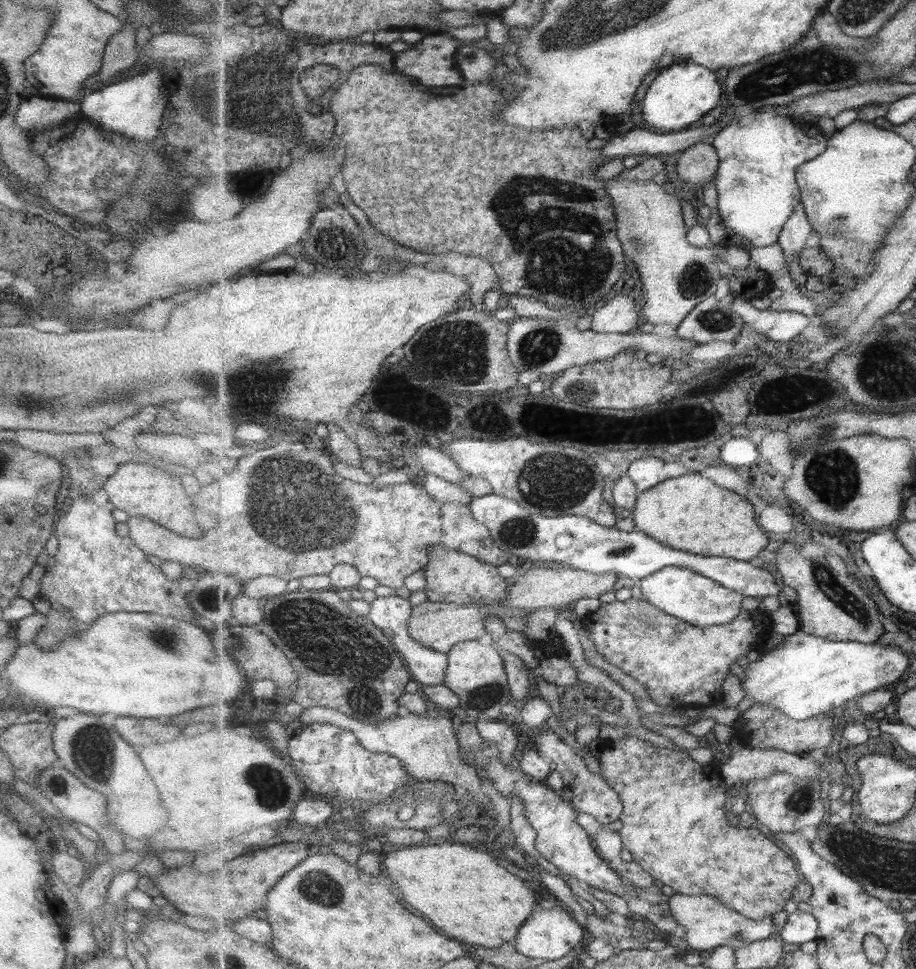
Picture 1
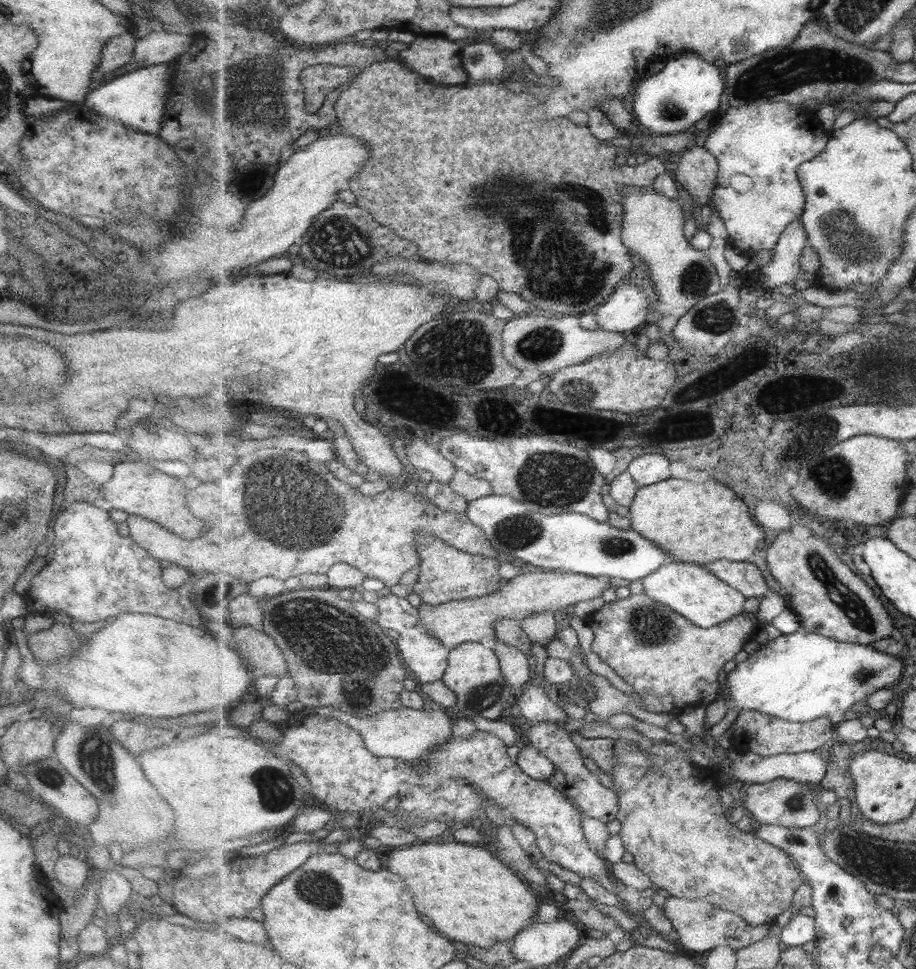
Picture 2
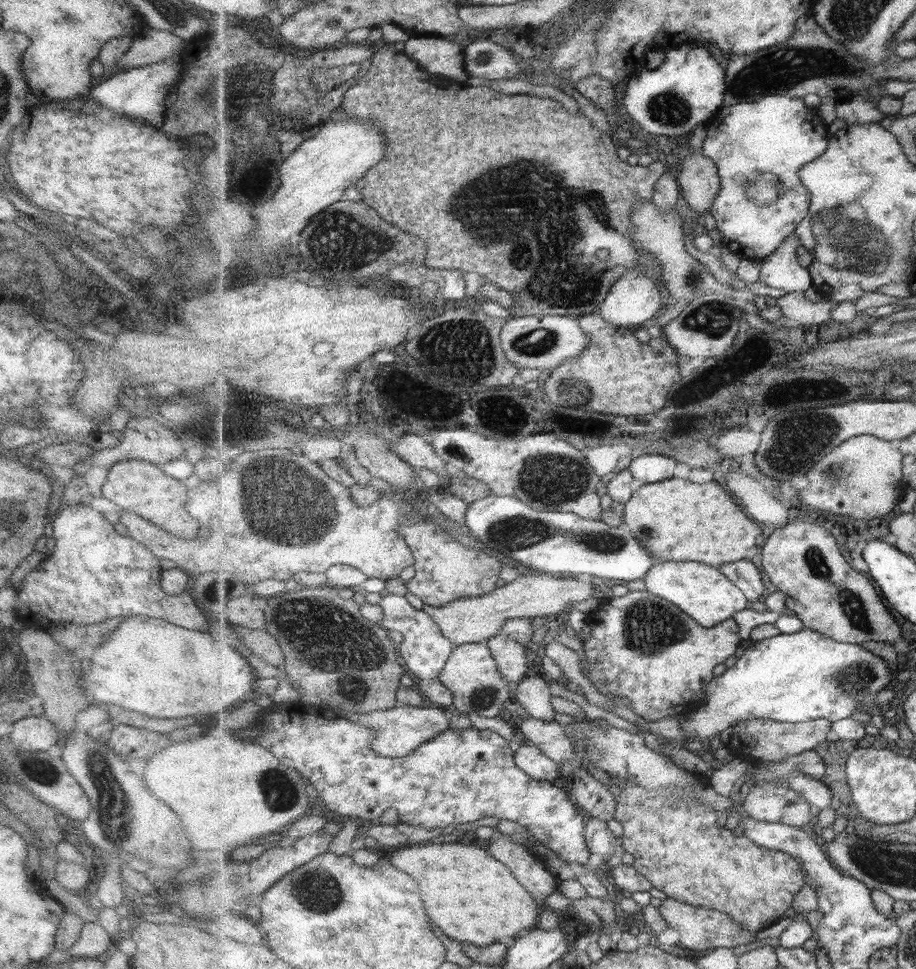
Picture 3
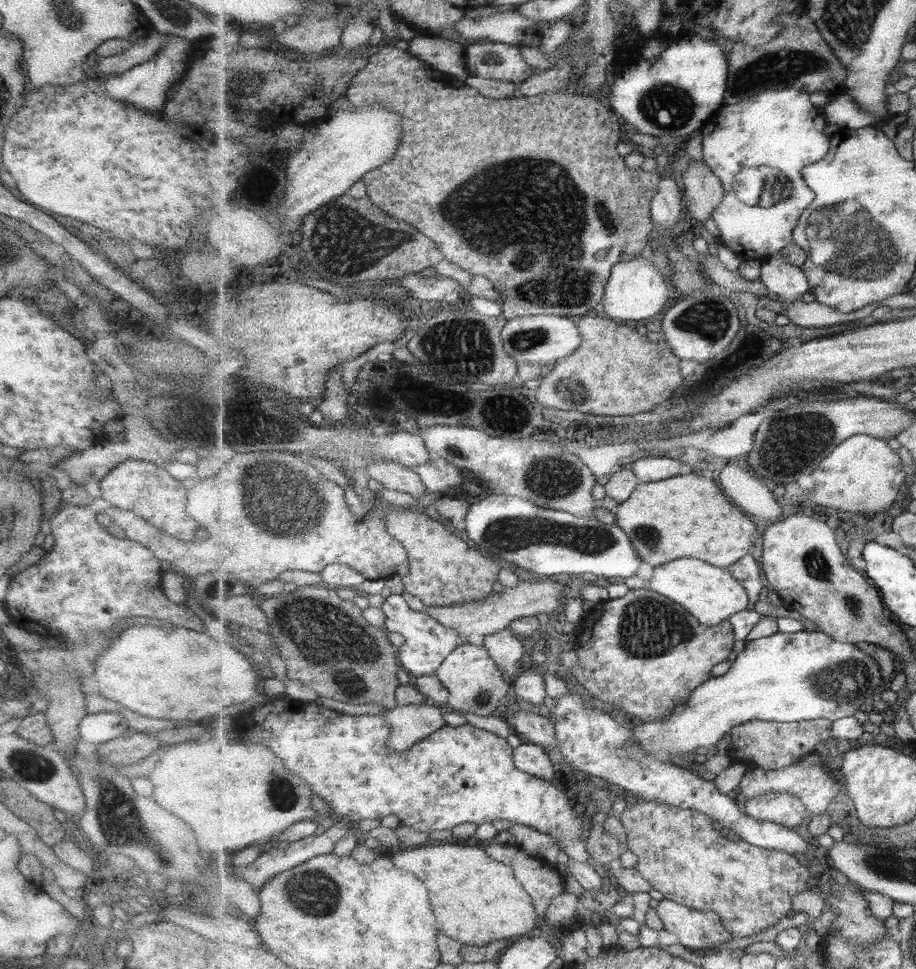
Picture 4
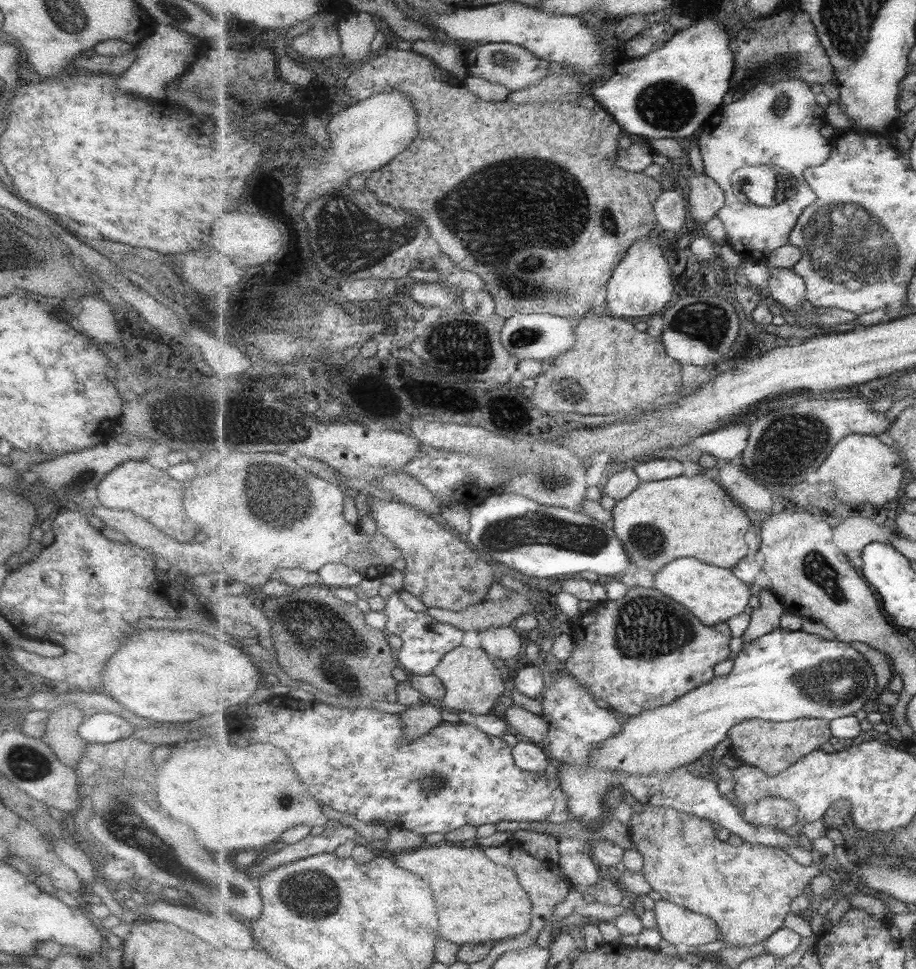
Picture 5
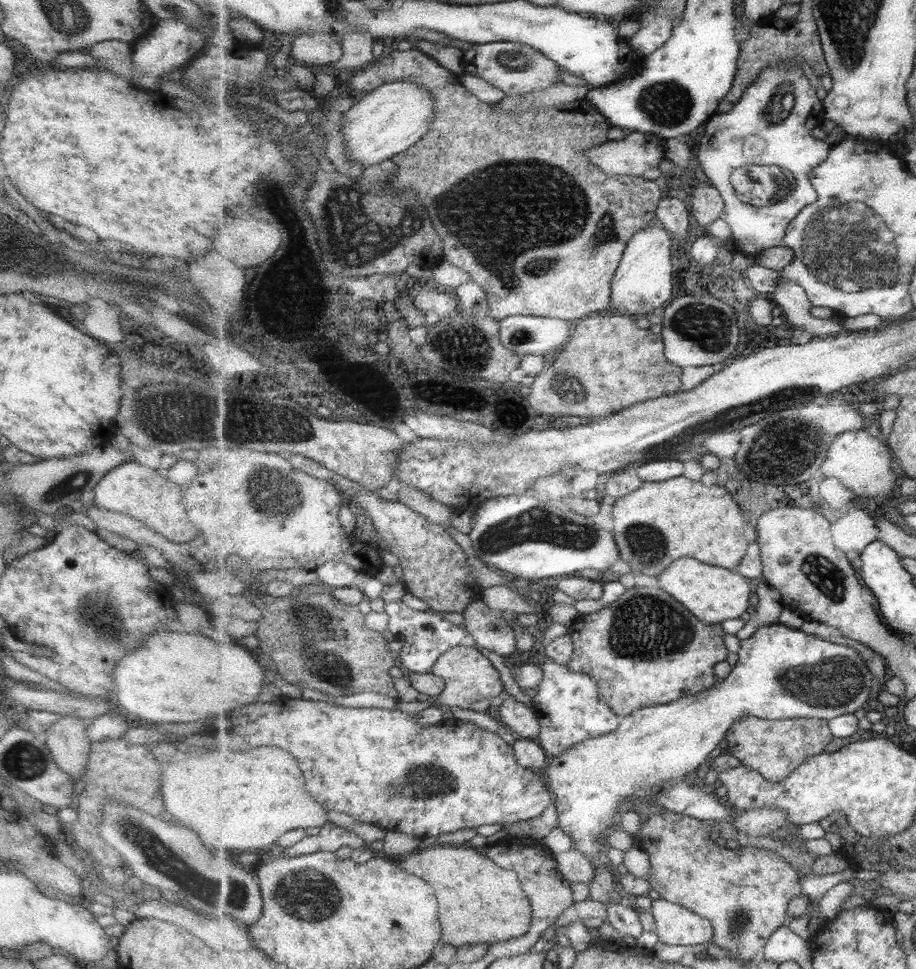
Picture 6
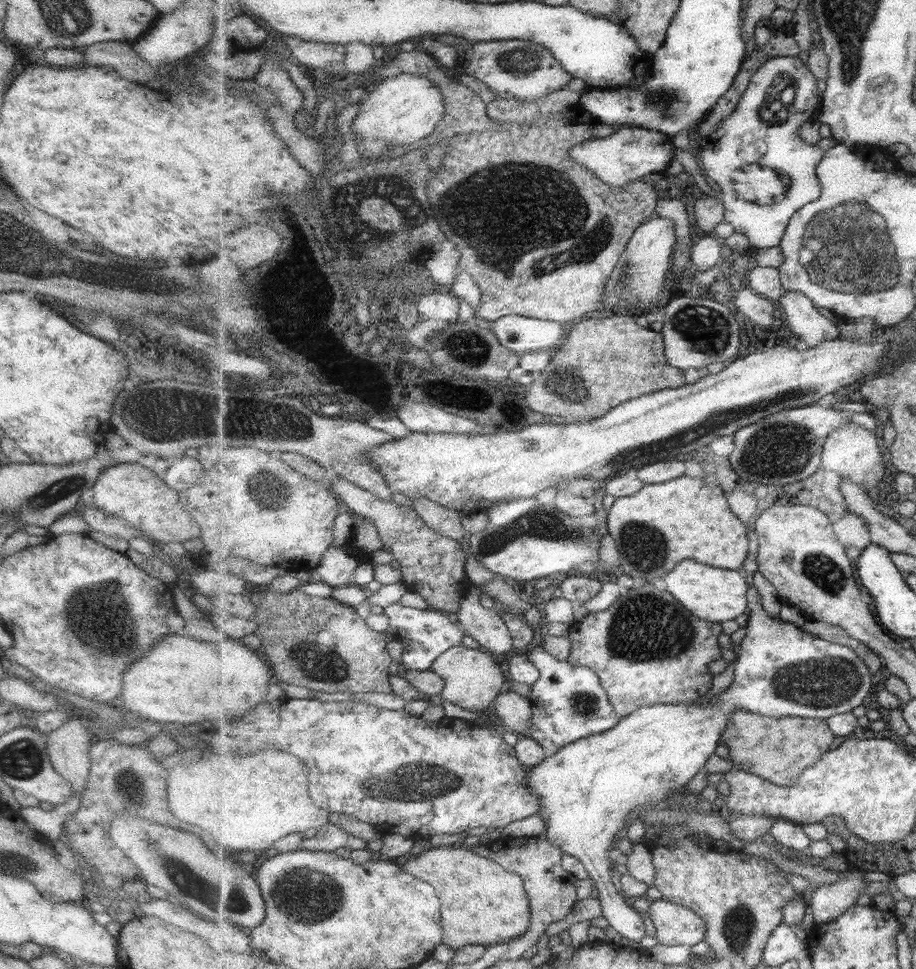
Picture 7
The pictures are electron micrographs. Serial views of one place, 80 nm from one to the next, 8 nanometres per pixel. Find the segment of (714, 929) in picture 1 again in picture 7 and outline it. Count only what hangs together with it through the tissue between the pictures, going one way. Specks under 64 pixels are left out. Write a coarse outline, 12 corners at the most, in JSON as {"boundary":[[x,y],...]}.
{"boundary":[[652,902],[658,942],[695,946],[708,928],[691,908]]}

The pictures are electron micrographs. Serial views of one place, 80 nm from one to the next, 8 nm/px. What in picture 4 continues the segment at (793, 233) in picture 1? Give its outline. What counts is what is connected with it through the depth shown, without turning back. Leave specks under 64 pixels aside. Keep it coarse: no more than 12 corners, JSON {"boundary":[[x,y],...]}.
{"boundary":[[781,253],[763,262],[761,281],[783,303],[810,289],[803,267]]}

